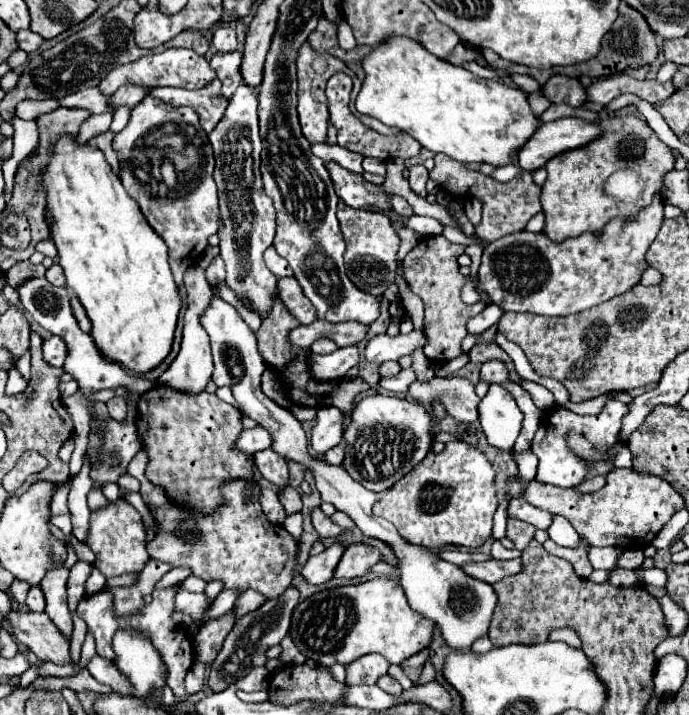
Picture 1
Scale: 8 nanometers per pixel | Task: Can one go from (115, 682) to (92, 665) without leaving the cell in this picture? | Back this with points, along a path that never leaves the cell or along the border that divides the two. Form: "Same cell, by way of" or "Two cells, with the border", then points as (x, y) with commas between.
Same cell, by way of (104, 675)

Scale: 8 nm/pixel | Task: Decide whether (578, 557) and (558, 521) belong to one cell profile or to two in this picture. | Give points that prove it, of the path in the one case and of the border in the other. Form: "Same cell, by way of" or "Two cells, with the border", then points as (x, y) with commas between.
Two cells, with the border (549, 539), (567, 548), (574, 549), (576, 546)

